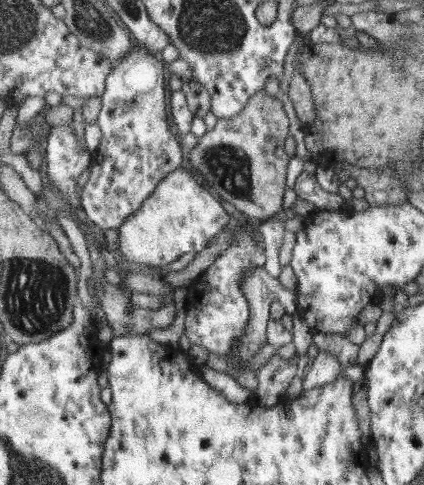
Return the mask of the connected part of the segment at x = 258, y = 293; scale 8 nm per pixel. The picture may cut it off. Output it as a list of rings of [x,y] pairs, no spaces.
[[[266,266],[250,269],[250,271],[246,273],[246,277],[244,277],[242,288],[244,294],[246,294],[246,298],[248,298],[251,315],[245,335],[242,335],[237,340],[237,346],[240,347],[234,347],[233,354],[239,356],[241,360],[248,360],[249,358],[252,358],[252,356],[256,356],[258,350],[260,350],[264,344],[269,342],[267,330],[269,322],[272,319],[271,309],[274,303],[278,302],[282,304],[286,308],[288,314],[294,314],[300,311],[300,309],[299,299],[296,292],[290,292],[290,290],[284,288],[276,278],[272,277],[272,274],[266,271]]]

